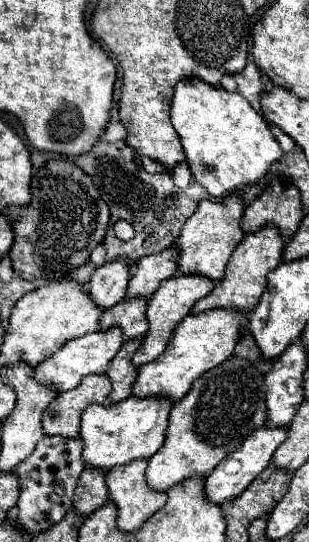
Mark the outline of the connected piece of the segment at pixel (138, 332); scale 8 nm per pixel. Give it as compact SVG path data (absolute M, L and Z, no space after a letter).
M140 298L122 300L120 304L104 310L104 314L100 316L100 330L110 330L112 326L118 326L122 330L124 340L144 338L148 330L146 302L142 302Z

